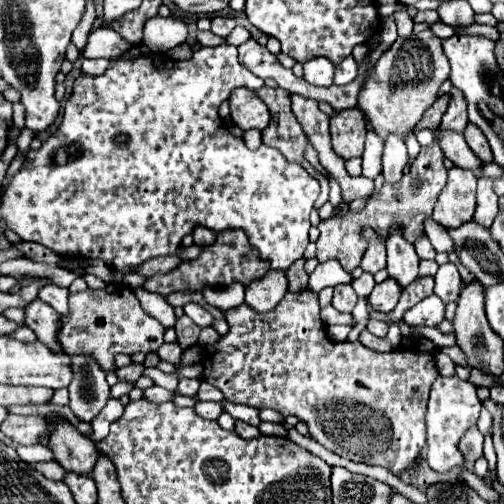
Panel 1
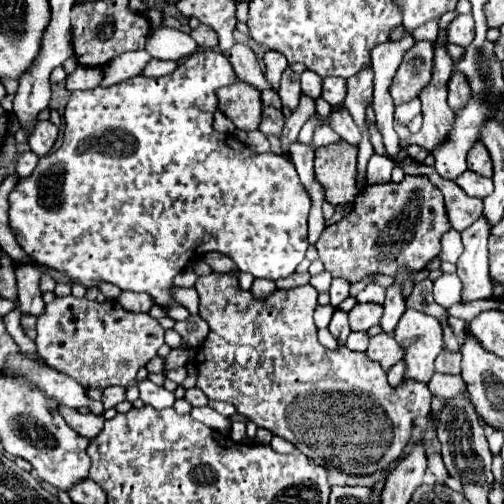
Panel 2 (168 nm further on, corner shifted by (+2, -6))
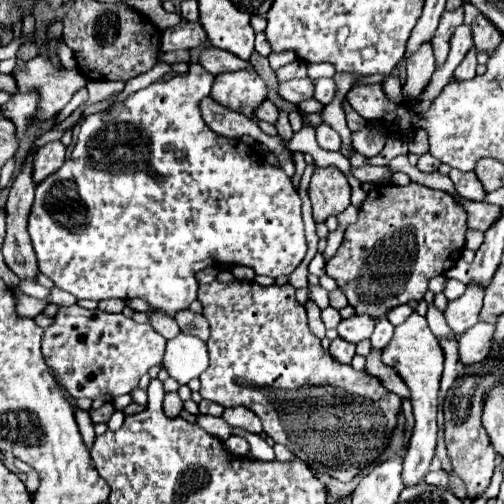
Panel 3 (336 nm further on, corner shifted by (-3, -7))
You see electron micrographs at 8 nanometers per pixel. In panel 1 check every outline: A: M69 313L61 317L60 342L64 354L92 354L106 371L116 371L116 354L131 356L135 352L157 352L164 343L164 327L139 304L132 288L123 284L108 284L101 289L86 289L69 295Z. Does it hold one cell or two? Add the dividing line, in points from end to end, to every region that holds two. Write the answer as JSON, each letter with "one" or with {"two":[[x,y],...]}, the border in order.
{"A":"one"}

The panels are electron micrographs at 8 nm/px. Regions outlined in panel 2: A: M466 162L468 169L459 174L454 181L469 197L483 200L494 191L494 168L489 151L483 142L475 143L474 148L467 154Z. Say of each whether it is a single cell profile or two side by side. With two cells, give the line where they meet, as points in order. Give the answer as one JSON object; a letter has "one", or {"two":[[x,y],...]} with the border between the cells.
{"A":{"two":[[468,168],[482,176],[491,178]]}}

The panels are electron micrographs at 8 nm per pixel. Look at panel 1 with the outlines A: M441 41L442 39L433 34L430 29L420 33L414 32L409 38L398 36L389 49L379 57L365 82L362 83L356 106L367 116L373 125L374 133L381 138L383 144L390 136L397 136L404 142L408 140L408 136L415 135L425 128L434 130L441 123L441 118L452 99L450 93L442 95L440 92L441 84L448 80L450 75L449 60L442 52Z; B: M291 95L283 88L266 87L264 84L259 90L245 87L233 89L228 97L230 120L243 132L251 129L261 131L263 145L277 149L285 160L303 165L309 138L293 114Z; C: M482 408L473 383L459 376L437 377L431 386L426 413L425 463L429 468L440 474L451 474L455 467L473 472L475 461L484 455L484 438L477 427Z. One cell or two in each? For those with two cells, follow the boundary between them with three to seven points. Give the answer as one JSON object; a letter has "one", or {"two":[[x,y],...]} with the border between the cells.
{"A":{"two":[[441,93],[424,111],[415,129],[416,132]]},"B":{"two":[[254,89],[254,93],[269,112],[269,122],[262,131]]},"C":{"two":[[476,426],[471,427],[459,441],[459,448],[464,457],[463,468]]}}

